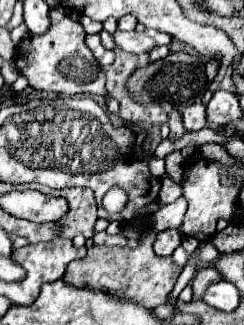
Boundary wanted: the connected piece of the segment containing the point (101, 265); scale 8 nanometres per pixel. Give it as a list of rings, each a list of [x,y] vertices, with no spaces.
[[[150,228],[142,234],[140,246],[92,246],[88,254],[82,260],[74,260],[68,264],[68,270],[64,274],[64,280],[82,286],[82,288],[94,288],[104,290],[112,294],[120,294],[120,298],[138,300],[138,304],[146,308],[156,308],[168,300],[168,292],[174,288],[182,267],[174,266],[170,258],[158,256],[152,248],[156,240],[156,230]]]

